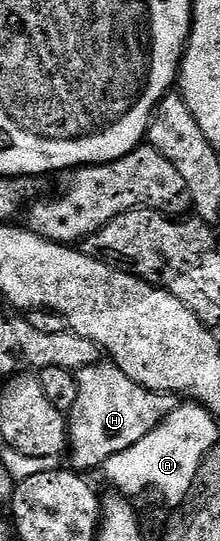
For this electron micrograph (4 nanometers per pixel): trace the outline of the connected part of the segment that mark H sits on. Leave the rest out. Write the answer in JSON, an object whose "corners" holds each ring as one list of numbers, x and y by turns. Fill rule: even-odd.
{"corners":[[110,361,91,363,75,371,77,399,73,409,66,416,69,454,76,472,87,473,90,467,102,468,113,453,137,445,145,433,153,433,177,405,176,396,146,391,137,385,121,369]]}

